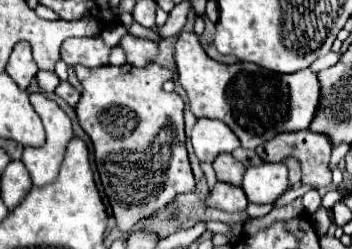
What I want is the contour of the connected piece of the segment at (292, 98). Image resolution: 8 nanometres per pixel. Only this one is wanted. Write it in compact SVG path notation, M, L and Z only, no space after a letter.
M195 32L179 34L175 60L179 68L179 82L187 92L195 118L215 118L225 122L241 140L243 148L253 150L271 140L275 134L305 130L311 124L319 102L319 82L317 74L309 68L293 74L279 74L249 62L227 66L205 54Z

